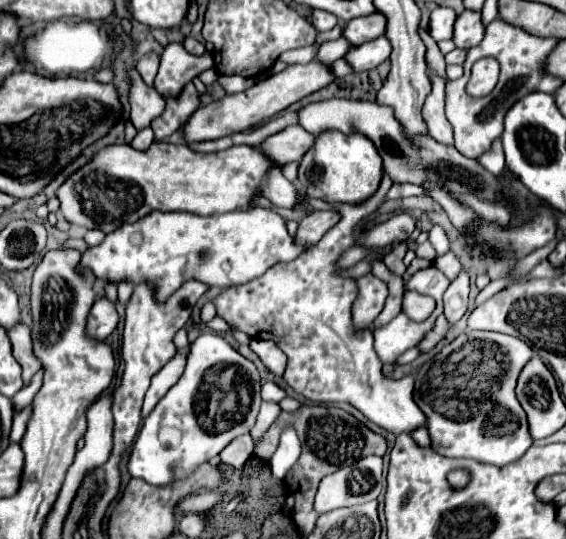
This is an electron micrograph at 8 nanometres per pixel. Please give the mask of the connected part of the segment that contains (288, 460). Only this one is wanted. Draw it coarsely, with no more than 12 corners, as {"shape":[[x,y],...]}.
{"shape":[[293,427],[286,428],[270,469],[286,479],[298,461],[302,444]]}

